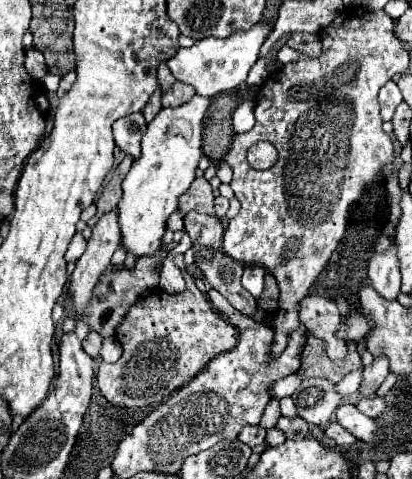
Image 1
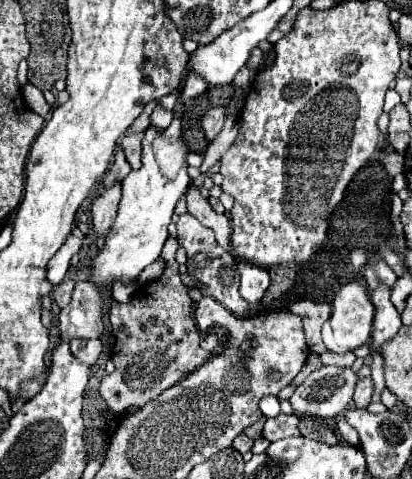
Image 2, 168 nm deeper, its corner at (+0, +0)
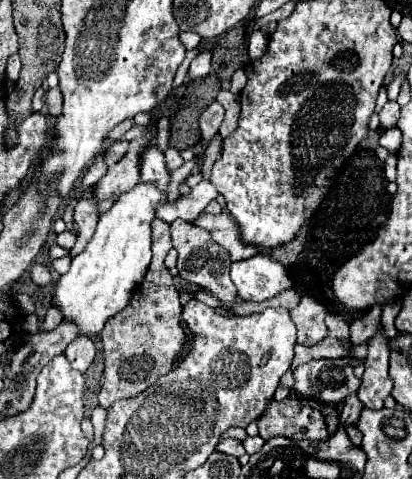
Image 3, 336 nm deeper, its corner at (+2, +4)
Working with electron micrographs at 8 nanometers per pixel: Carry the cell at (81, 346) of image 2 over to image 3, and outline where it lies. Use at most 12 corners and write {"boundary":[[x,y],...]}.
{"boundary":[[77,337],[65,349],[71,367],[85,373],[95,359],[91,339]]}

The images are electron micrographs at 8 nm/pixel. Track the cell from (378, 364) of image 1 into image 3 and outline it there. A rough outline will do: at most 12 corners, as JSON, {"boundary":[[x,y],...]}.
{"boundary":[[355,395],[345,399],[341,425],[357,425],[361,401]]}

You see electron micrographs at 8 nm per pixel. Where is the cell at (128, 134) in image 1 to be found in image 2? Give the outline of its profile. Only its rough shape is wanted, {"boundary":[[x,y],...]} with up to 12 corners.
{"boundary":[[125,133],[121,149],[133,169],[141,167],[143,133]]}

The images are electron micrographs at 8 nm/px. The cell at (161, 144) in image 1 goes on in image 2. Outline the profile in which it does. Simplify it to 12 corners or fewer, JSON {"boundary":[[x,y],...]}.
{"boundary":[[183,117],[149,127],[91,263],[99,287],[137,281],[189,189]]}

